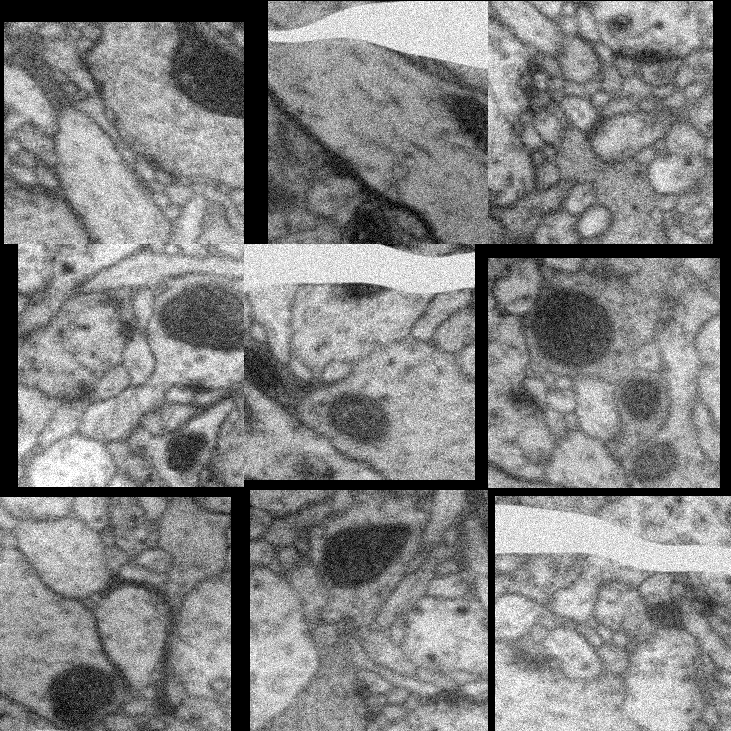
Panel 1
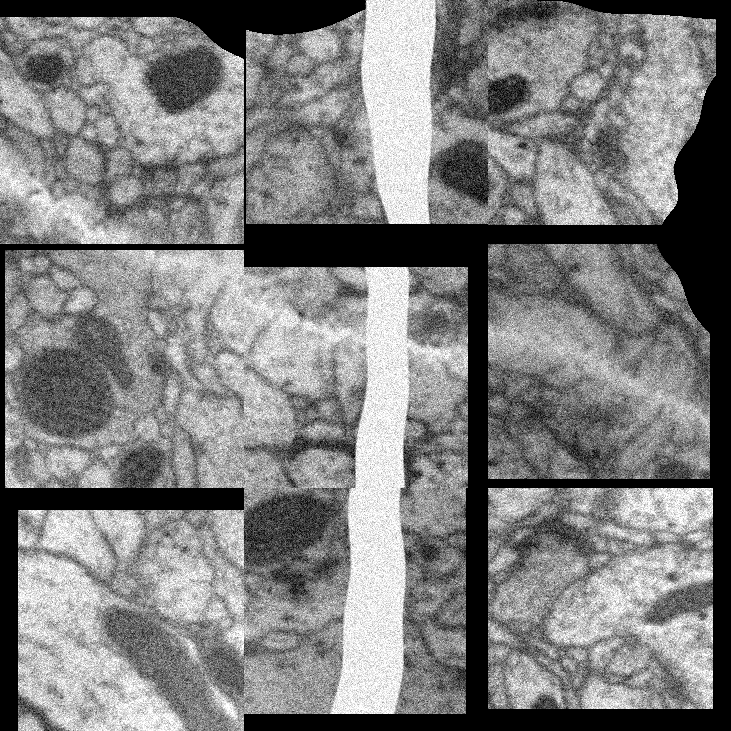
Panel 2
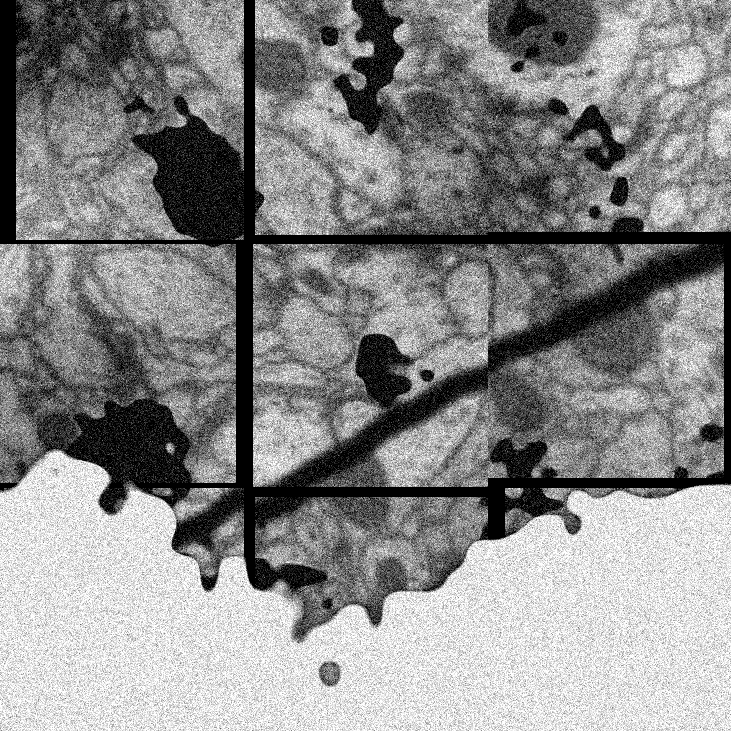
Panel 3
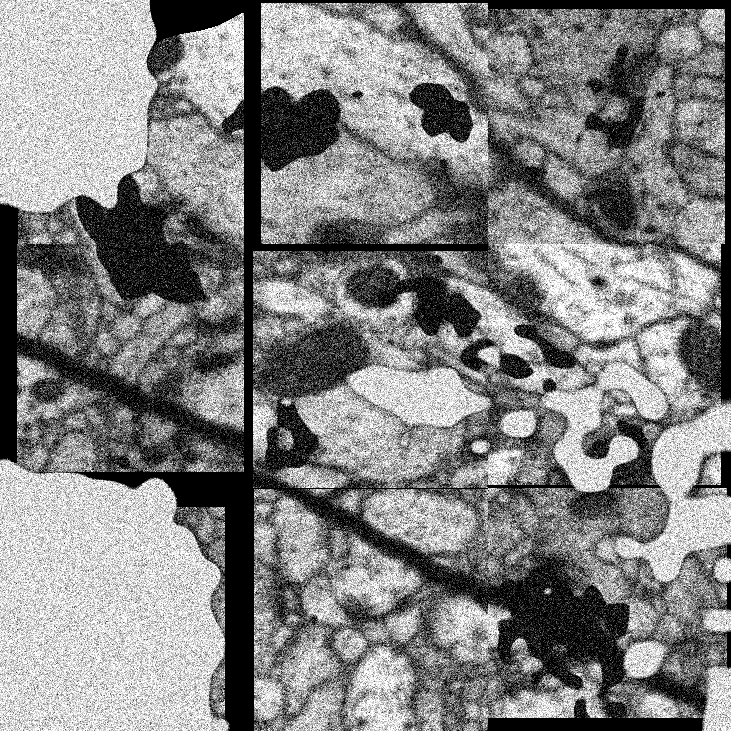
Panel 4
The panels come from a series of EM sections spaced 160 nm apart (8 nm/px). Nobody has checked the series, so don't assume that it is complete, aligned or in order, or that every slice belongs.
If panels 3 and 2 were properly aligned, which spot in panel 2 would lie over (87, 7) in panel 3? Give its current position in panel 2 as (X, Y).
(690, 69)

